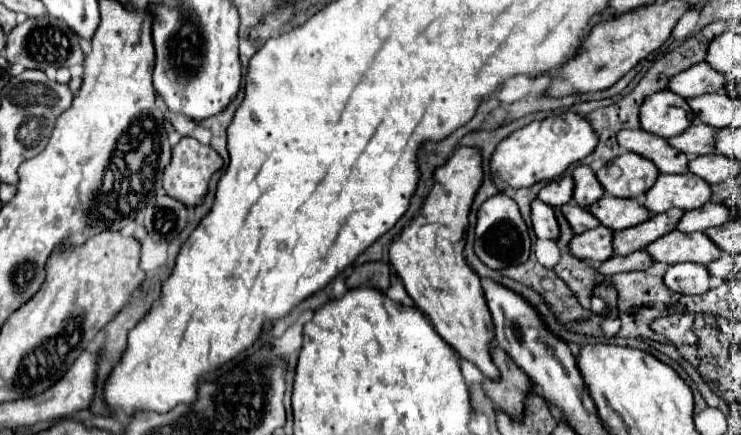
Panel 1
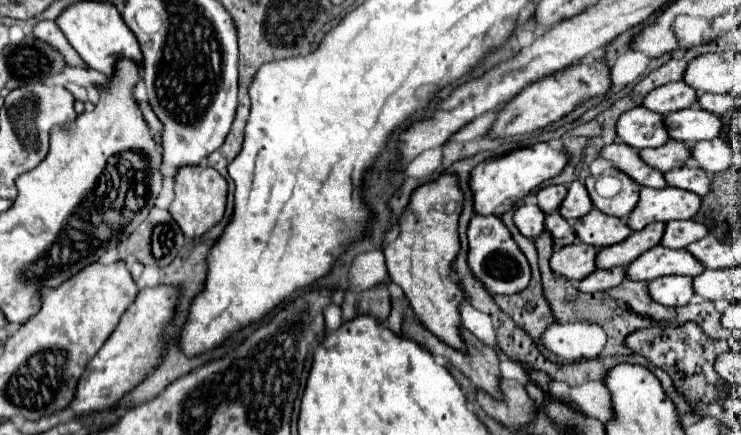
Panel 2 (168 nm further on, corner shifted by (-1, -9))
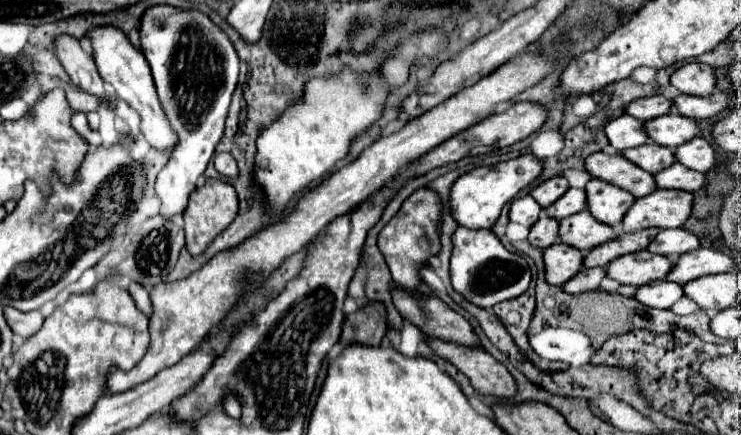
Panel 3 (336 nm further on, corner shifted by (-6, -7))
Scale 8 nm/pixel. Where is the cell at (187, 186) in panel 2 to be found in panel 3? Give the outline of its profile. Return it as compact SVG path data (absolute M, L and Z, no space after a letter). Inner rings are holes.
M206 180L204 186L196 188L184 212L184 232L188 252L192 256L200 256L208 248L208 244L236 218L236 214L238 214L238 196L232 184L224 180Z

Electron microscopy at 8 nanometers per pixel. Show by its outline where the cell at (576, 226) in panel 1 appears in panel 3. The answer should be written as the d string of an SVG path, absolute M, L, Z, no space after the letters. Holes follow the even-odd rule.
M546 212L540 214L538 222L530 228L528 234L528 242L540 250L552 246L558 240L558 222L554 218L550 218Z

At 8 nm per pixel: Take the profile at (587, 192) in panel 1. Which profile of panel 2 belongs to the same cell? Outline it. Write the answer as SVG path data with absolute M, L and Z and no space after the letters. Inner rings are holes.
M575 180L567 192L567 198L563 200L559 212L563 218L567 218L569 222L575 222L575 218L581 218L585 216L587 212L591 212L593 204L591 204L591 198L589 198L589 192L585 188L583 182Z

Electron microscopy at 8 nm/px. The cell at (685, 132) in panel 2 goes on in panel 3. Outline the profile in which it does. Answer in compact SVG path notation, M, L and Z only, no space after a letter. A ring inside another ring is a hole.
M666 114L660 118L652 118L644 122L644 130L654 144L666 146L670 150L674 150L676 146L688 142L698 134L696 122L680 114Z

